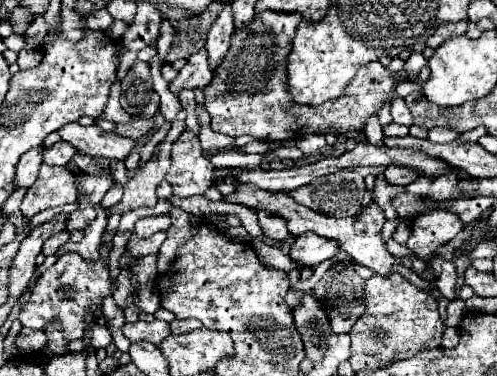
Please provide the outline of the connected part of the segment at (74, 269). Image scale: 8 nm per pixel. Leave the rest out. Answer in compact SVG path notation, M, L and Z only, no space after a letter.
M64 253L36 281L30 301L20 311L20 323L30 329L44 329L46 323L50 323L54 317L62 321L66 339L80 339L84 337L84 317L88 315L88 311L94 313L104 303L104 299L112 295L114 283L116 281L110 277L110 267L102 259L90 261L78 253Z

